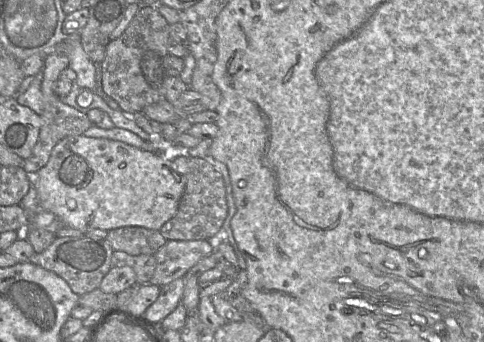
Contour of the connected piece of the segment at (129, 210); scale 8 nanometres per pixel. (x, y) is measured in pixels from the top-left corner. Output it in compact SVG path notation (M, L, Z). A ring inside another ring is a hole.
M84 135L68 136L53 148L47 164L34 175L40 210L51 212L66 227L82 233L126 226L160 231L178 210L185 179L174 169L173 157L144 151L124 142Z

